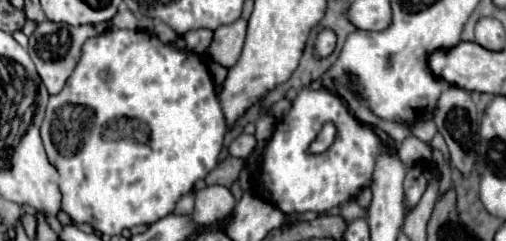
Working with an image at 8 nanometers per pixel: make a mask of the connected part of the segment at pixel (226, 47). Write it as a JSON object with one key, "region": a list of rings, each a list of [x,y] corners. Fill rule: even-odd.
{"region":[[[242,17],[230,25],[222,25],[220,29],[216,29],[214,39],[208,47],[208,53],[212,55],[212,59],[228,69],[234,67],[244,47],[246,29],[248,29],[248,21]]]}

